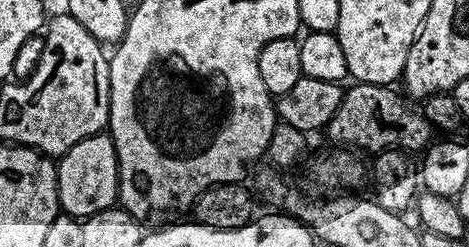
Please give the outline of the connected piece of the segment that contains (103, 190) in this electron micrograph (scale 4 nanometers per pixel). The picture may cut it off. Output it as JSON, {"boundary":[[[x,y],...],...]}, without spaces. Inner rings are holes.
{"boundary":[[[99,133],[72,145],[56,163],[58,206],[75,217],[95,215],[118,203],[118,158],[109,134]]]}

